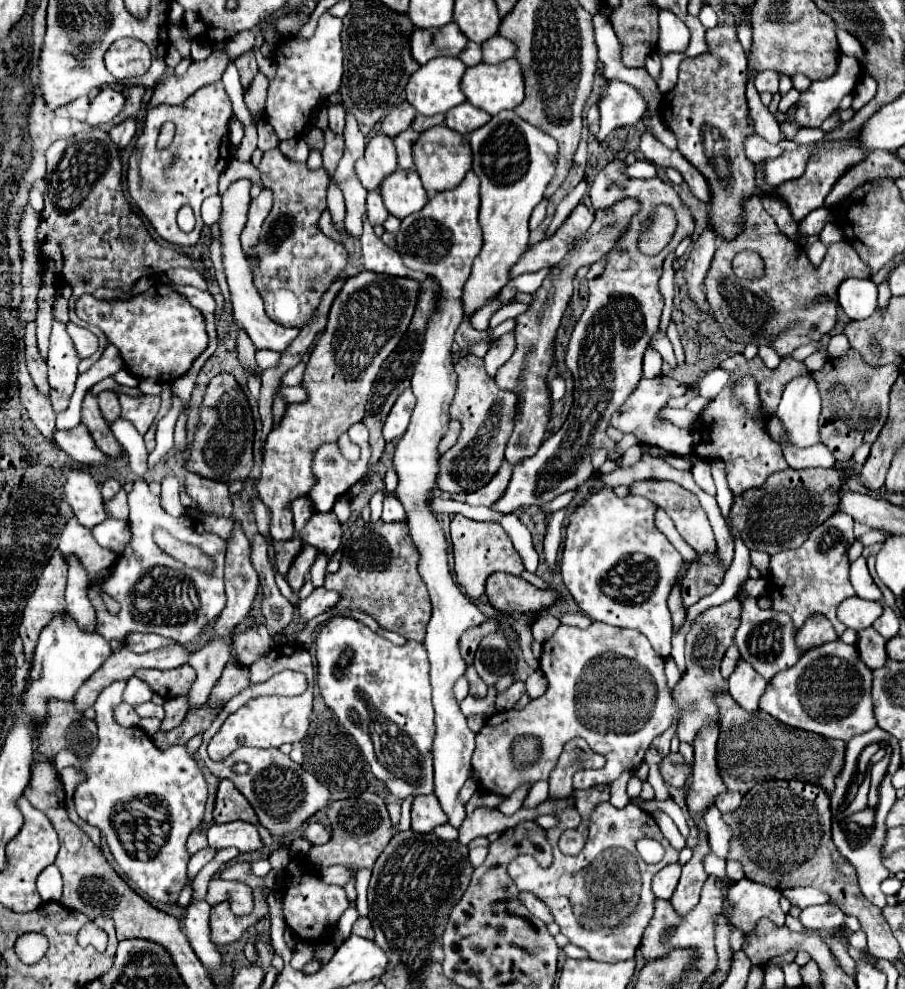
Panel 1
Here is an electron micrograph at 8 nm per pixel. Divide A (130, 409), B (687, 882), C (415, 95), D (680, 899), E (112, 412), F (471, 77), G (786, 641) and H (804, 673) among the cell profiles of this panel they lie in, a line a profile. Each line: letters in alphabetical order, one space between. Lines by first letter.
A
B D
C
E
F
G
H

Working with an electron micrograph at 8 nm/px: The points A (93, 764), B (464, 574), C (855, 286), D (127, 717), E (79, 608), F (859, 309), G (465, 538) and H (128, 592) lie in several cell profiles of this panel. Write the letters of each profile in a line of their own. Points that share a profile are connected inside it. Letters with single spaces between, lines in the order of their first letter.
A
B G
C F
D
E
H

